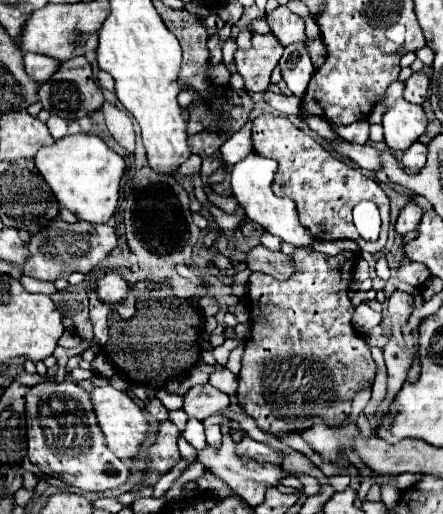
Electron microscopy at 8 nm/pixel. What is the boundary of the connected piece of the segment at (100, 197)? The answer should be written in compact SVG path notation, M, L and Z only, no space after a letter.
M77 133L67 134L51 146L37 152L37 170L51 186L59 204L71 210L79 220L91 224L107 224L119 200L119 186L125 172L125 160L111 150L99 136Z

